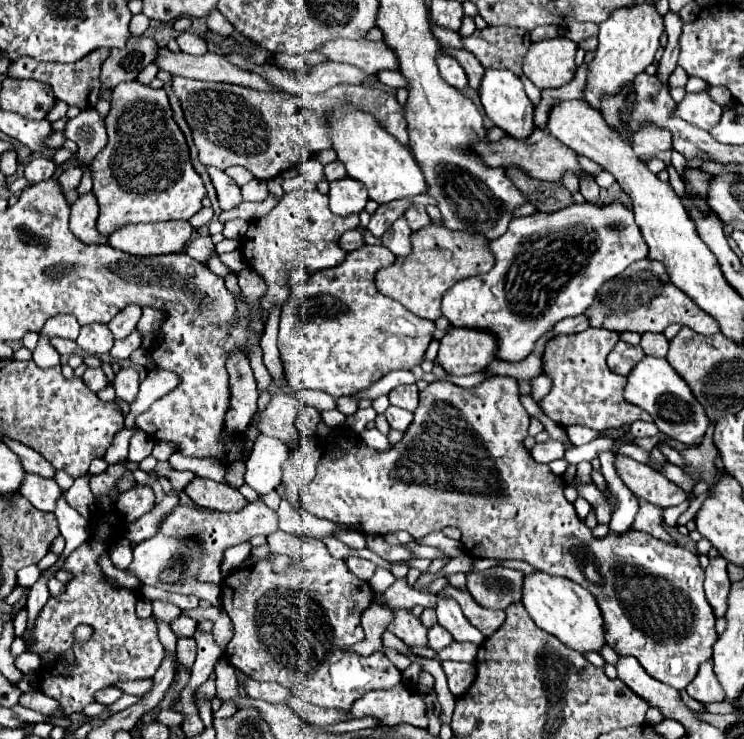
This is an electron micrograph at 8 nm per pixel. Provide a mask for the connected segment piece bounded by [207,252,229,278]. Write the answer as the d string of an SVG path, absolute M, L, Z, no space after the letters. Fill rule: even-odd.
M213 252L213 256L207 260L207 266L209 266L217 276L223 276L223 278L225 278L225 276L229 274L229 268L219 260L219 254L217 254L217 252Z

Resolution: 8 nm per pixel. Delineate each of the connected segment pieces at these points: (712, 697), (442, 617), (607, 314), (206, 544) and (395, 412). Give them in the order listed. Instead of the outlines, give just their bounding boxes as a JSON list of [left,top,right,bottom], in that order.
[[685,658,725,702],[435,594,485,644],[585,258,719,334],[159,500,279,584],[385,406,413,432]]

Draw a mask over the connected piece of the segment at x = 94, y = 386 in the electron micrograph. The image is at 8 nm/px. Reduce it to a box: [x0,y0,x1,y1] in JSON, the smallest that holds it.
[83,368,109,392]

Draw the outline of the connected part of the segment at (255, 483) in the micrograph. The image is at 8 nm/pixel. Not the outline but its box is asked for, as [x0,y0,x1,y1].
[245,436,293,496]

